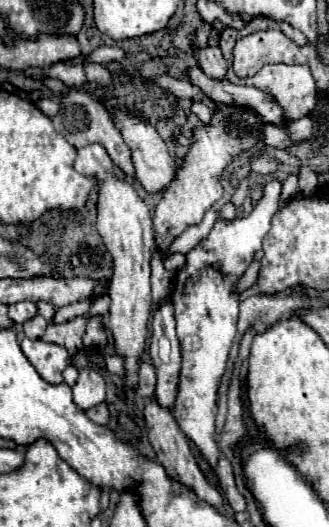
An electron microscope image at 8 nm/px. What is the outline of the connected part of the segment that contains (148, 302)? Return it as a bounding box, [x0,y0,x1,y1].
[74,143,156,387]

